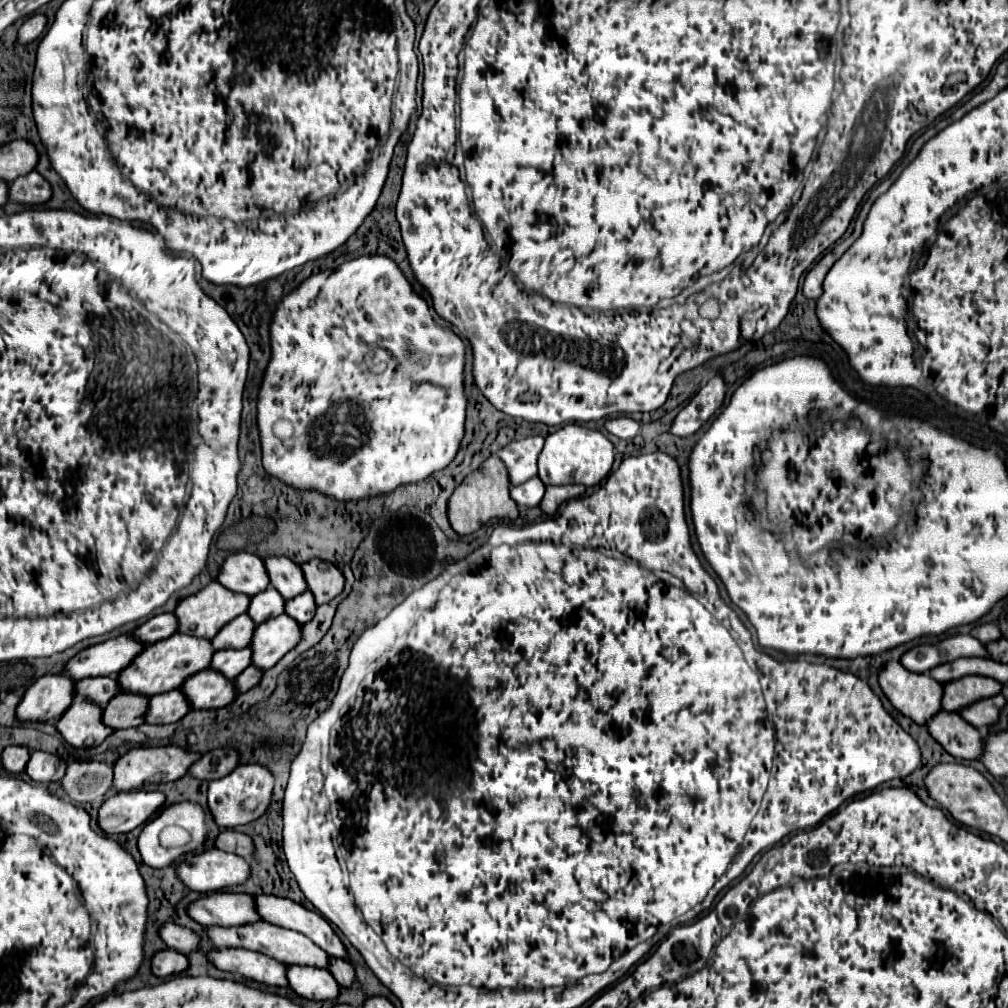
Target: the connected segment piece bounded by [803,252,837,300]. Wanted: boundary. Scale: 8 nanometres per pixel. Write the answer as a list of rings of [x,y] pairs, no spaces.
[[[827,252],[821,260],[817,260],[815,262],[815,266],[807,272],[807,276],[805,276],[805,282],[803,282],[803,294],[807,296],[807,298],[813,298],[813,300],[817,300],[819,296],[821,296],[821,284],[823,284],[823,278],[825,278],[825,274],[829,272],[829,268],[835,264],[835,260],[837,260],[837,256],[833,254],[833,252]]]

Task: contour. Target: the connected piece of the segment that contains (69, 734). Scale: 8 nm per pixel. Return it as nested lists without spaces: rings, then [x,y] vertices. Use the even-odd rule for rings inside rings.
[[[85,698],[73,700],[73,704],[65,710],[61,720],[57,722],[57,730],[75,748],[91,744],[97,746],[109,736],[109,732],[113,732],[101,720],[101,706]]]

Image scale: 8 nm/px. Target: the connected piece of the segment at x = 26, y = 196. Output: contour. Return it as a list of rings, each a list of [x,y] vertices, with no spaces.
[[[35,170],[9,184],[9,200],[19,204],[43,204],[51,198],[49,182]]]

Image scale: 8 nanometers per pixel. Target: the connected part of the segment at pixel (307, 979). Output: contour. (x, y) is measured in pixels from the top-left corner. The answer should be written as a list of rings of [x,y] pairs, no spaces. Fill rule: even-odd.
[[[287,966],[289,986],[305,998],[333,1000],[339,994],[339,984],[325,968],[313,966]]]

